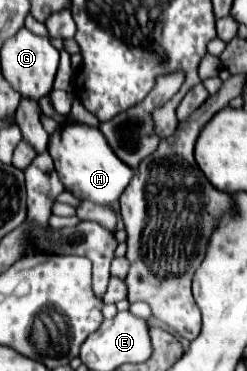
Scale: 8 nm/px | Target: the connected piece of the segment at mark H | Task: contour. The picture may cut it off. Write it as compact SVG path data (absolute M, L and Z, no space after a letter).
M67 123L63 131L53 133L49 139L49 153L53 157L61 183L65 185L65 189L69 183L69 189L81 201L115 205L135 175L131 167L127 167L119 157L113 155L101 131L85 123Z

